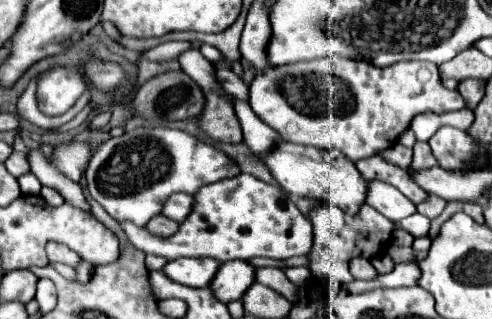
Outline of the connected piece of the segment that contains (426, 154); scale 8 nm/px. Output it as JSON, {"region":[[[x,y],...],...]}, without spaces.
{"region":[[[416,142],[416,146],[414,146],[414,162],[412,162],[410,168],[418,170],[418,168],[432,168],[432,166],[436,166],[436,160],[434,160],[434,156],[430,152],[430,146],[426,142]]]}

